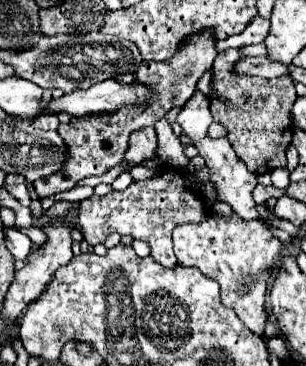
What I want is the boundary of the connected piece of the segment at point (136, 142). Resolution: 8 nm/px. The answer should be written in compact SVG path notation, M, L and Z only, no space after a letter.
M154 127L134 131L130 135L130 145L128 145L128 151L124 153L124 159L118 165L114 165L112 169L108 169L100 177L82 179L80 185L88 185L88 187L96 187L100 183L110 185L120 173L130 171L136 165L144 165L144 161L150 161L150 159L158 159L158 139L156 139Z

